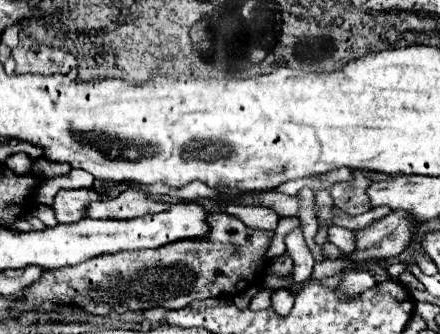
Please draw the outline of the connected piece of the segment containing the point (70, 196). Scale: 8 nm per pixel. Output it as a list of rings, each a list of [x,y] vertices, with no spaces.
[[[95,188],[79,190],[59,190],[55,194],[55,216],[61,224],[75,224],[87,216],[87,204],[101,200],[101,194]]]

